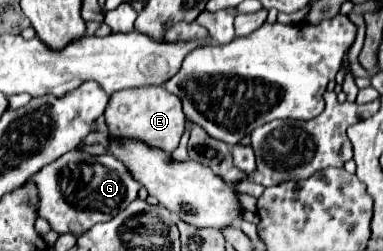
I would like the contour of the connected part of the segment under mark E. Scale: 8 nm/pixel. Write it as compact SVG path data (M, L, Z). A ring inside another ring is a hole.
M135 87L131 91L117 91L111 95L105 109L105 121L115 141L141 141L149 147L173 153L187 129L187 119L181 111L181 99L163 87Z

